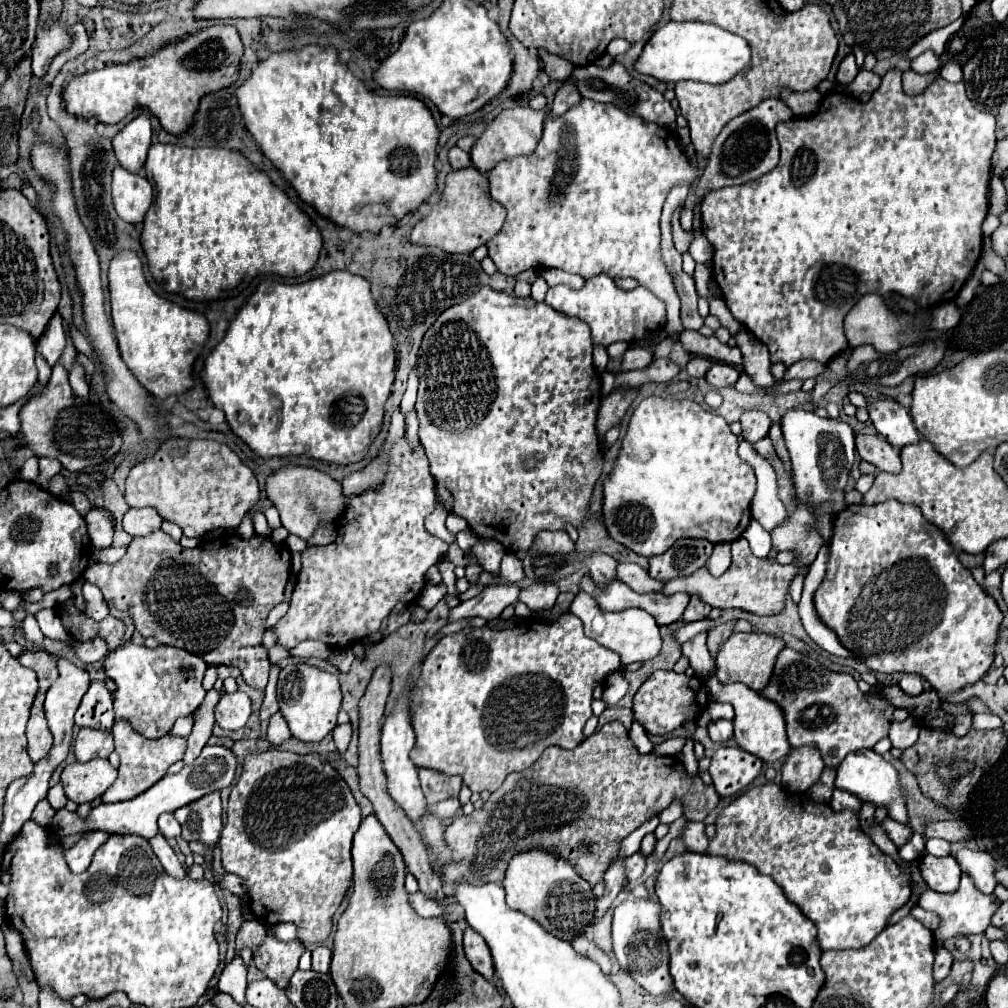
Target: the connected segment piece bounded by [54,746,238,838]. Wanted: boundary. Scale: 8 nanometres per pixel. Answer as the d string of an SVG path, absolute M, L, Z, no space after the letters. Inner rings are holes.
M204 746L202 754L194 760L194 764L184 766L178 774L166 774L160 778L154 786L150 786L146 792L132 800L114 802L114 804L100 804L92 808L90 816L86 820L80 820L76 812L68 812L66 808L58 810L54 816L54 832L62 838L76 832L88 832L88 830L104 830L108 834L138 834L144 838L152 838L158 834L156 820L164 812L174 812L180 806L186 806L210 792L222 792L228 788L234 780L238 768L236 754L226 746Z

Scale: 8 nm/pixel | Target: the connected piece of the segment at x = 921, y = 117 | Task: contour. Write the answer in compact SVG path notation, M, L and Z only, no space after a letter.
M900 70L886 72L880 88L872 94L872 98L866 104L858 102L848 94L830 92L824 96L820 110L814 116L780 122L776 126L776 134L780 142L780 162L774 170L752 182L740 186L724 186L704 196L702 226L704 226L704 234L714 246L712 276L732 316L746 330L750 330L760 342L768 346L772 362L782 362L786 366L792 366L798 360L816 360L820 364L828 364L834 356L838 356L848 348L848 338L844 334L844 316L864 294L876 292L886 296L886 302L894 310L898 310L898 306L892 304L890 292L898 292L904 298L916 300L920 308L932 308L942 302L952 302L980 258L982 222L988 214L988 186L992 180L990 158L996 144L994 138L996 122L992 114L980 112L972 106L972 102L966 96L964 82L952 84L944 78L936 78L922 94L908 96L902 90L900 76L902 76Z

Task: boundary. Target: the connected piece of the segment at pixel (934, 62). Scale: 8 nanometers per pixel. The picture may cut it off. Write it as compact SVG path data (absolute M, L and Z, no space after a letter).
M926 50L922 52L918 58L912 60L912 70L914 72L920 72L920 74L926 74L926 72L934 72L940 68L940 58L932 52L932 50Z

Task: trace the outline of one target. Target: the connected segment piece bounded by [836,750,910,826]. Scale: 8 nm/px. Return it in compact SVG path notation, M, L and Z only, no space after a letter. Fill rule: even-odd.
M860 750L844 758L844 762L838 766L836 788L858 796L862 802L870 802L874 806L886 808L888 816L896 822L904 822L906 826L910 824L908 810L906 810L906 792L904 792L904 786L900 784L898 770L888 760L884 760L880 754L872 750Z

